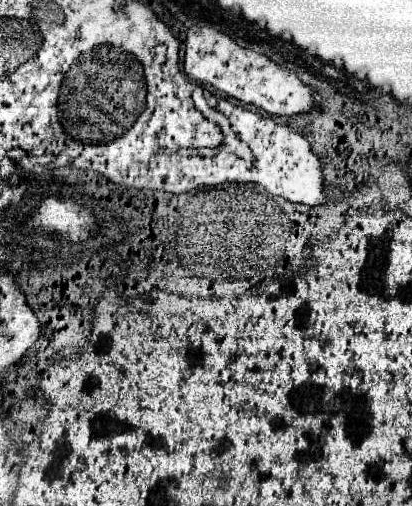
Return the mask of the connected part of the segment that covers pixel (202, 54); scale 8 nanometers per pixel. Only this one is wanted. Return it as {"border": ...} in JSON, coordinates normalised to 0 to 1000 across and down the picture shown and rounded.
{"border":[[[466,53],[451,73],[447,140],[461,156],[515,168],[524,180],[568,192],[587,204],[621,208],[660,227],[714,227],[748,219],[782,196],[738,168],[714,144],[670,128],[646,109],[626,109],[607,97],[587,97],[553,69],[539,69],[510,53]]]}

